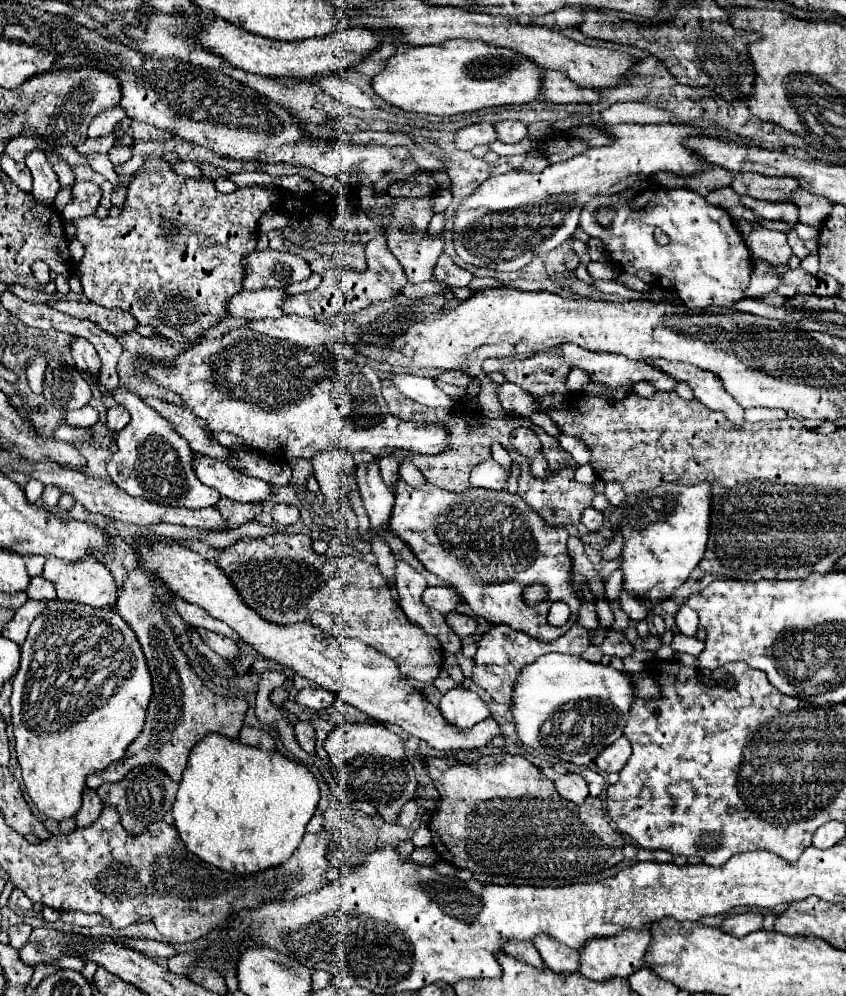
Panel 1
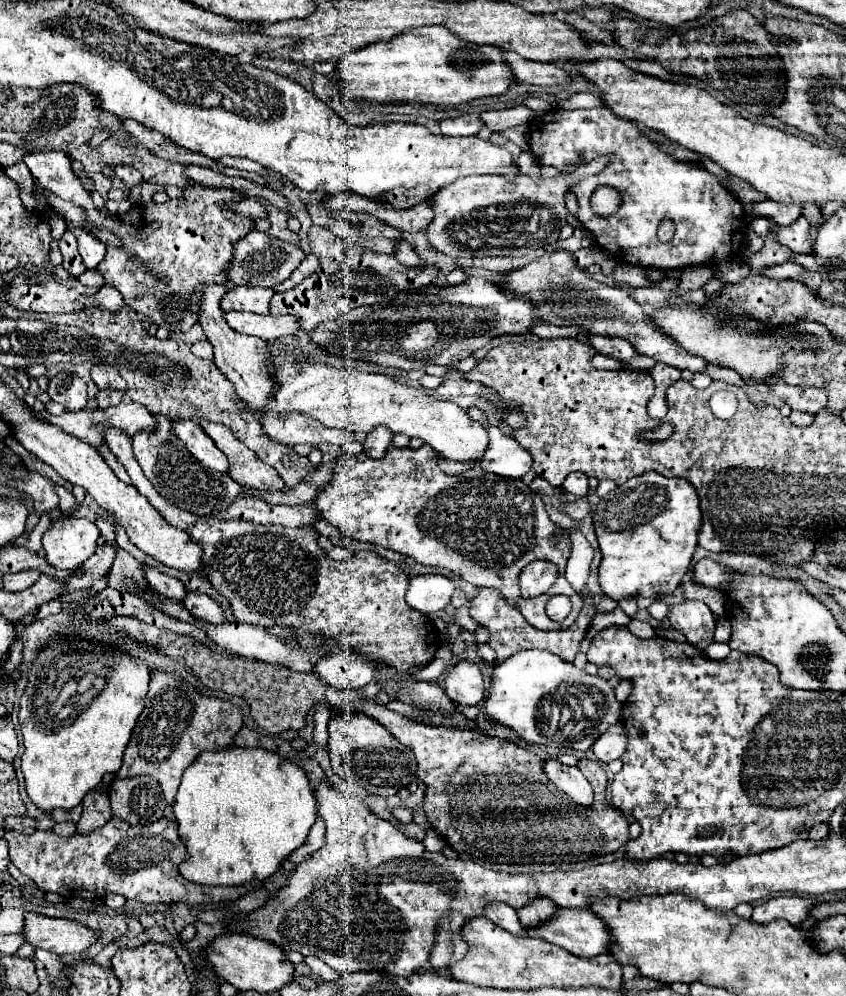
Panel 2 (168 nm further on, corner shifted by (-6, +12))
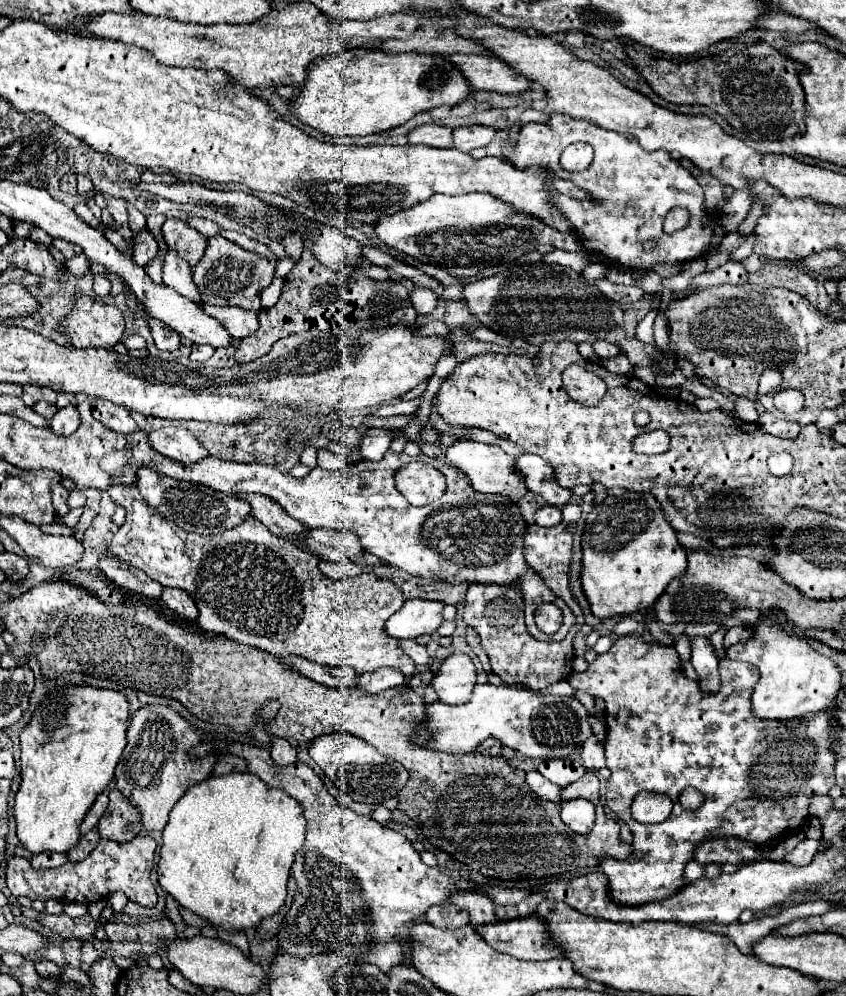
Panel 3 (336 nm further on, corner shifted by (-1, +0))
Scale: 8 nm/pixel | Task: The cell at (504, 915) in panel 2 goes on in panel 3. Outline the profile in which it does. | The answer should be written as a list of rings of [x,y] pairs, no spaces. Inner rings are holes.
[[[458,891],[450,897],[450,901],[458,907],[464,907],[464,911],[470,913],[472,927],[480,927],[480,925],[498,921],[494,913],[494,903],[486,899],[486,895],[478,895],[476,891]]]

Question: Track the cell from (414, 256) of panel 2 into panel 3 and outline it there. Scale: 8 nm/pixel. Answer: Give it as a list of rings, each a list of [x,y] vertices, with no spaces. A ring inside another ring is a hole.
[[[414,289],[414,293],[410,295],[410,301],[412,301],[412,307],[416,309],[416,313],[424,315],[424,317],[432,315],[438,305],[438,299],[430,289]]]

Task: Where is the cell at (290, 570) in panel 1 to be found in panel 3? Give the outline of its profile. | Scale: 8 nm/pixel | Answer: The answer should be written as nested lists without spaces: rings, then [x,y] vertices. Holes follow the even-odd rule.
[[[114,485],[108,489],[108,495],[118,507],[126,509],[126,523],[114,535],[110,551],[132,567],[142,569],[150,579],[164,587],[188,591],[200,611],[196,621],[202,629],[264,649],[276,657],[302,657],[328,667],[354,667],[360,673],[376,671],[380,667],[396,667],[406,675],[406,679],[414,675],[414,661],[398,647],[398,639],[388,637],[384,631],[388,617],[404,603],[402,591],[392,581],[380,579],[374,573],[334,581],[318,569],[318,557],[308,551],[298,551],[286,539],[270,535],[270,531],[266,531],[266,527],[254,517],[226,533],[204,537],[186,533],[176,523],[160,517],[142,499],[134,485]]]

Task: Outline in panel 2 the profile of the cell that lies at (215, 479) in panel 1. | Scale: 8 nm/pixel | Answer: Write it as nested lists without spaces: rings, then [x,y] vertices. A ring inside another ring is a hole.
[[[177,419],[171,429],[181,441],[185,441],[187,449],[195,459],[199,459],[207,469],[227,473],[227,457],[217,449],[213,439],[191,419]]]

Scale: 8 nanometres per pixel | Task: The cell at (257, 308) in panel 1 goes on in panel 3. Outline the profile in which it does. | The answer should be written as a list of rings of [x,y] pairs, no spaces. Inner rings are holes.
[[[202,305],[202,309],[214,319],[218,319],[226,331],[230,331],[230,337],[236,341],[242,341],[244,337],[252,335],[258,329],[258,317],[250,311],[244,311],[240,307],[214,307],[214,305]]]

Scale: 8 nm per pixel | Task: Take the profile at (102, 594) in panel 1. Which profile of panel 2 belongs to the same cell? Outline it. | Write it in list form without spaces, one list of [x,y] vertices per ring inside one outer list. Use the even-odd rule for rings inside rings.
[[[79,517],[53,521],[43,535],[45,559],[55,569],[79,569],[97,551],[99,529]]]

